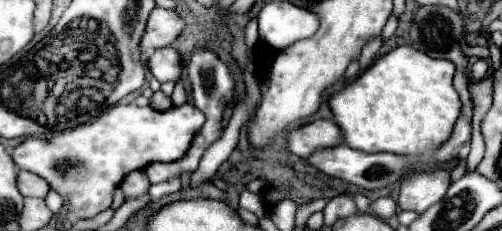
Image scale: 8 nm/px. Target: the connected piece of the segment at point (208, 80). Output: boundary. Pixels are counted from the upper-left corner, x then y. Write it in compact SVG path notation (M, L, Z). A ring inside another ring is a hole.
M197 49L191 53L189 57L189 63L187 63L187 77L189 77L189 83L191 83L191 97L193 97L193 105L197 109L201 109L205 113L205 125L197 131L189 151L185 153L185 157L181 157L179 161L175 163L153 163L145 169L145 173L149 175L149 181L151 183L161 183L165 179L170 179L174 176L181 176L184 172L194 172L205 153L205 149L215 143L217 139L221 139L223 131L225 131L225 125L223 125L223 113L227 109L229 103L235 101L235 79L233 79L233 73L231 69L227 67L227 63L223 59L219 59L213 51L203 51L203 49Z

